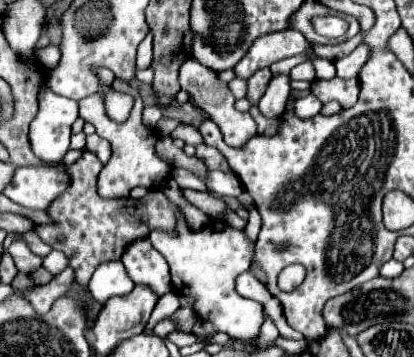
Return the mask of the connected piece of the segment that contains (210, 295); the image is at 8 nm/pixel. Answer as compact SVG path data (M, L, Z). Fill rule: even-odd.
M179 212L171 232L151 232L151 244L163 254L171 268L173 290L195 298L193 310L199 320L213 322L219 332L225 332L235 340L253 340L259 334L265 320L263 306L239 296L235 290L235 278L249 270L253 256L253 244L241 230L227 226L221 220L209 220L201 230L193 230L189 228L185 214Z

